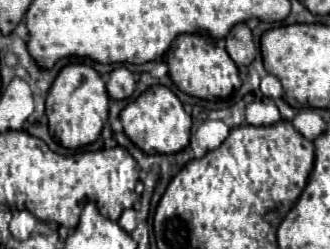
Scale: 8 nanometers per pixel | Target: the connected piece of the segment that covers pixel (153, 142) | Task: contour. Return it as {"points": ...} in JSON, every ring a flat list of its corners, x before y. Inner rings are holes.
{"points":[[155,86,129,102,121,112,121,122,129,140,145,154,177,154,191,138,191,116,183,110,181,100,165,86]]}

